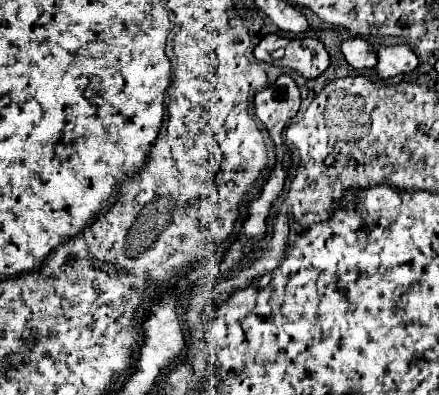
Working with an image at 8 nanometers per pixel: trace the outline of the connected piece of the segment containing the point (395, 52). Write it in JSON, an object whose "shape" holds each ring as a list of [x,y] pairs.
{"shape":[[[408,44],[384,46],[384,48],[378,50],[376,72],[384,80],[392,78],[392,76],[398,76],[398,74],[412,72],[416,66],[418,66],[418,58]]]}

